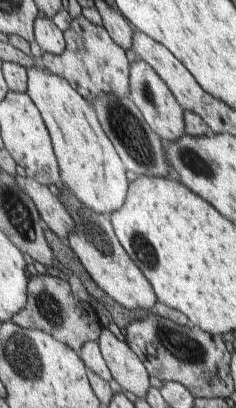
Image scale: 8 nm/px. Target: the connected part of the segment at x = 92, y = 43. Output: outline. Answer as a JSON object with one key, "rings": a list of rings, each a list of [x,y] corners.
{"rings":[[[80,16],[73,19],[64,34],[67,42],[64,54],[42,54],[43,64],[52,73],[66,78],[88,102],[102,92],[112,92],[122,98],[131,96],[130,60],[126,56],[126,50],[114,42],[114,38],[110,37],[103,25],[94,25],[84,16]]]}

